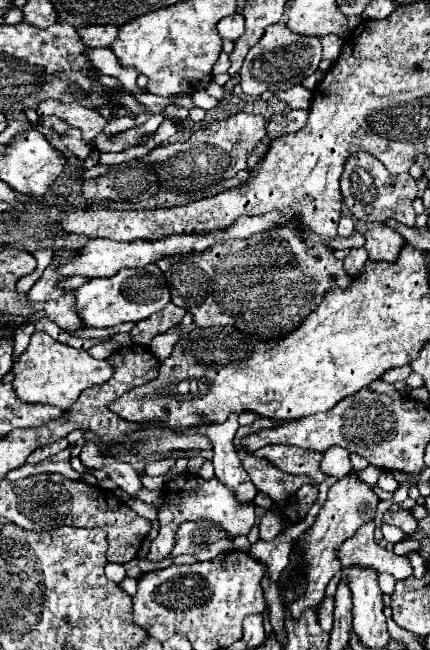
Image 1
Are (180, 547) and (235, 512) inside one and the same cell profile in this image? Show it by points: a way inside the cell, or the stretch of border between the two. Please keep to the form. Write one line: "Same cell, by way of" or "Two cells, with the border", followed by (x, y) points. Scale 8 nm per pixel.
Two cells, with the border (170, 556), (171, 551), (175, 548), (176, 532), (187, 521), (207, 518), (224, 528), (228, 533), (229, 539)

